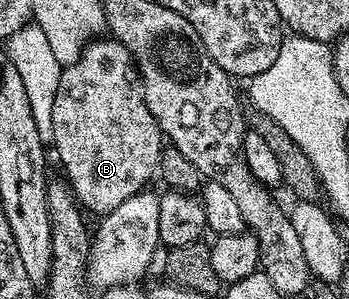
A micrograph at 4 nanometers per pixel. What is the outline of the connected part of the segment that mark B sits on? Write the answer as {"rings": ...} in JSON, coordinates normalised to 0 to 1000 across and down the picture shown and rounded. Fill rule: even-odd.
{"rings":[[[269,127],[246,144],[215,207],[178,234],[169,298],[158,298],[146,492],[163,502],[175,559],[198,582],[192,609],[223,682],[246,709],[269,706],[278,726],[318,712],[381,649],[418,635],[415,609],[456,572],[453,545],[370,545],[375,518],[387,525],[415,472],[467,472],[467,441],[456,415],[433,411],[433,391],[415,378],[421,365],[381,344],[381,324],[364,324],[364,338],[341,324],[364,304],[352,258],[364,197],[384,197],[381,184],[341,134]],[[318,391],[335,418],[307,411]]]}

